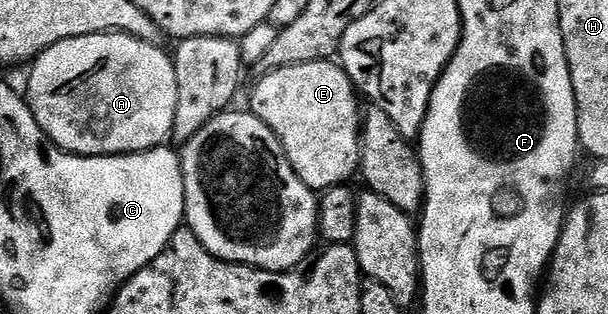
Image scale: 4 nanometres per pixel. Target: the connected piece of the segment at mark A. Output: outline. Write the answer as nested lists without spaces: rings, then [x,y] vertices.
[[[102,32],[89,34],[85,38],[69,38],[65,42],[57,42],[57,46],[49,46],[30,65],[31,77],[27,80],[25,99],[31,105],[33,114],[41,126],[44,136],[62,152],[72,152],[74,156],[127,156],[131,152],[148,152],[151,148],[158,148],[168,139],[173,130],[173,118],[177,114],[177,74],[175,61],[170,55],[162,52],[159,44],[150,44],[124,32]]]

